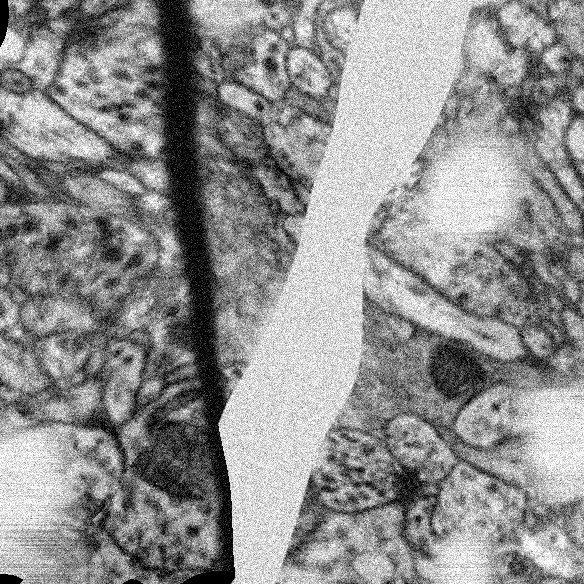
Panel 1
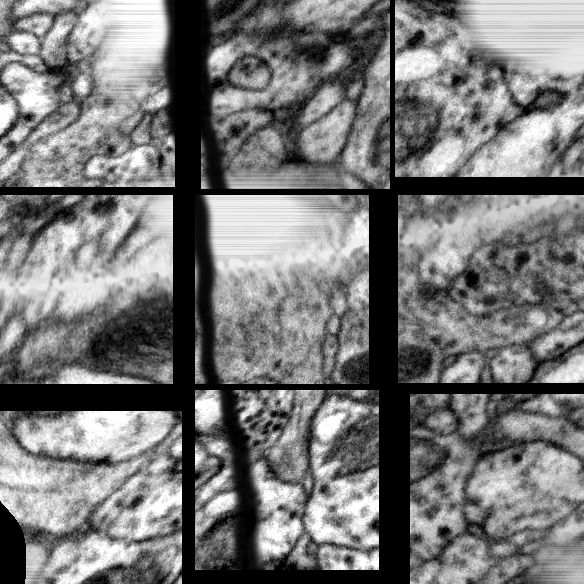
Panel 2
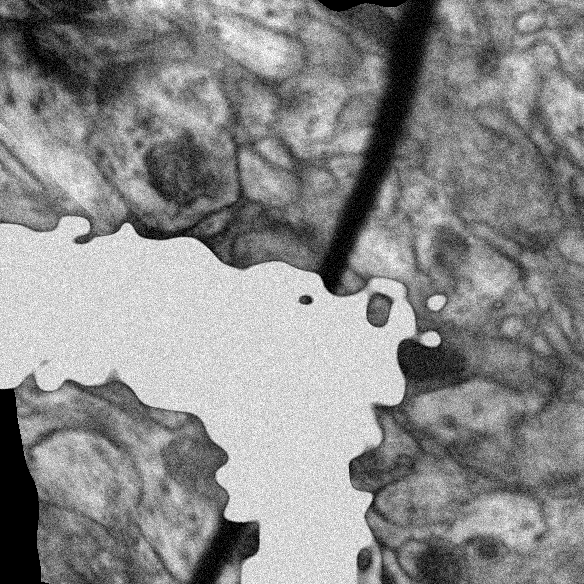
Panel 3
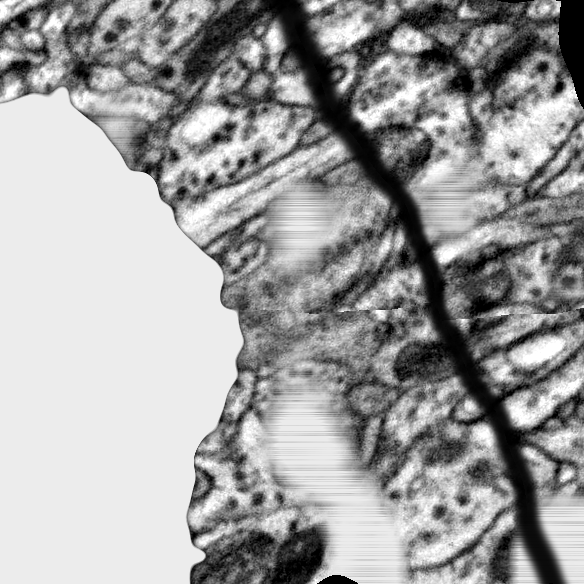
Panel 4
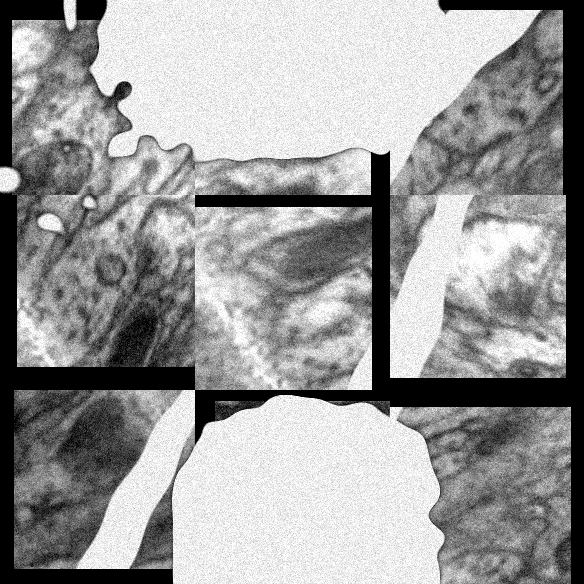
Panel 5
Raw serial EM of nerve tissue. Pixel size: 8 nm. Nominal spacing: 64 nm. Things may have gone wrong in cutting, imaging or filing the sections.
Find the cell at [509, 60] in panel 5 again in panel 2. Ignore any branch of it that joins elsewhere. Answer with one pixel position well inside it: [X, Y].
[301, 65]

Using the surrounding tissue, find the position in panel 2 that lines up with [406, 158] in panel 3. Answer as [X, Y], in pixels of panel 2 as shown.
[146, 138]

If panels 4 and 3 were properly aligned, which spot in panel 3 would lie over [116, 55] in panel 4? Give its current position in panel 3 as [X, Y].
[442, 51]

